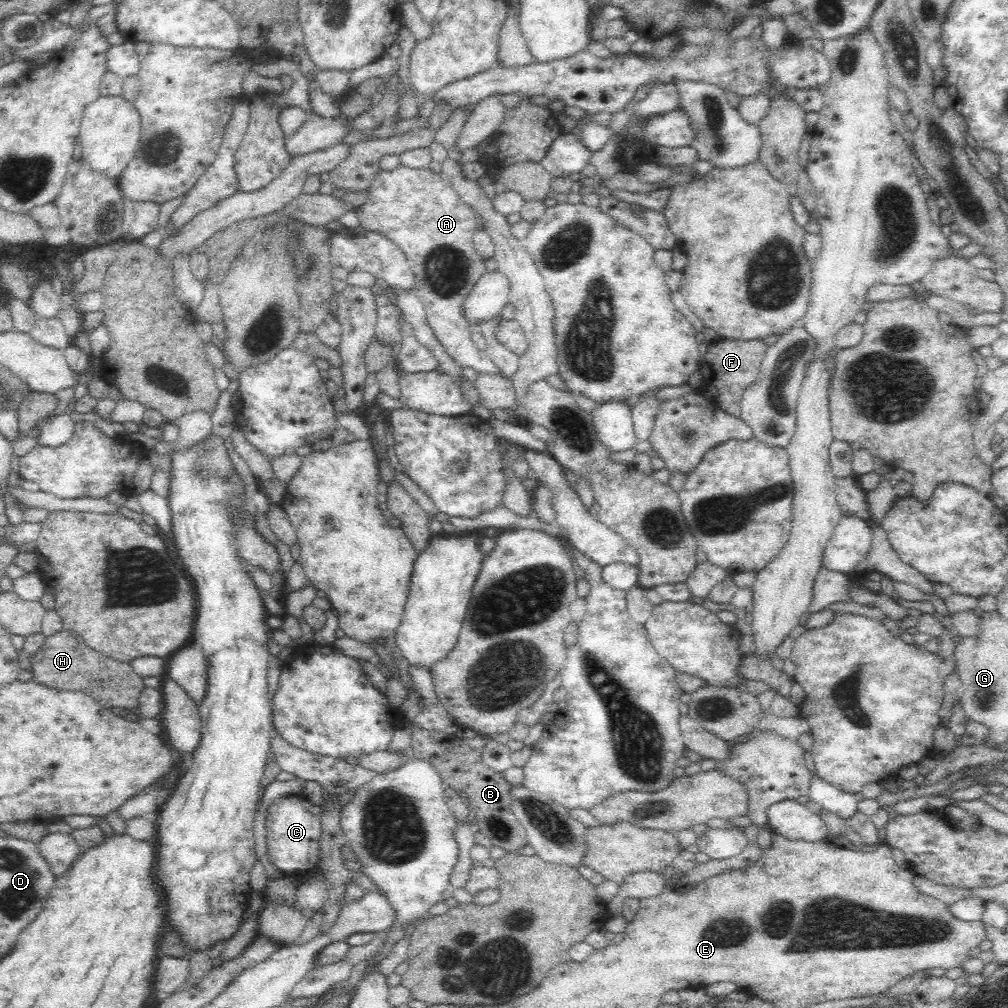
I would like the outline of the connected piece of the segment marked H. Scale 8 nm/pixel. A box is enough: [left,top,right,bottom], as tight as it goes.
[30,629,145,710]

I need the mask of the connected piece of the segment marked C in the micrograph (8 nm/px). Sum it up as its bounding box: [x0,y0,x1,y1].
[265,794,322,875]

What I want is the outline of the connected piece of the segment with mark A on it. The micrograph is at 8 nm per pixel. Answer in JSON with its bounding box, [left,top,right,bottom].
[356,165,502,375]

